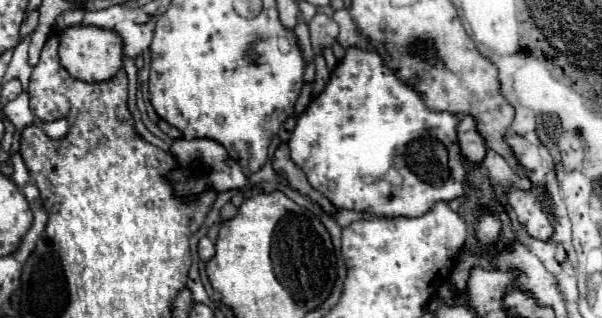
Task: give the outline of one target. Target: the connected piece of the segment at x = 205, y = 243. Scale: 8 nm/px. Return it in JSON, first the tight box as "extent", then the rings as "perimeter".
{"extent":[199,236,215,262],"perimeter":[[[207,236],[201,238],[201,242],[199,242],[199,258],[203,262],[209,262],[213,256],[215,256],[215,244]]]}

